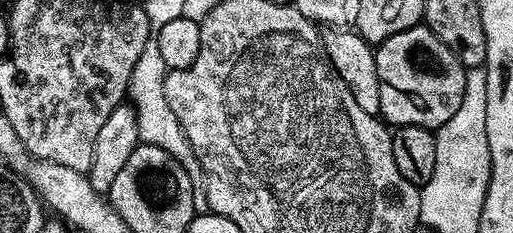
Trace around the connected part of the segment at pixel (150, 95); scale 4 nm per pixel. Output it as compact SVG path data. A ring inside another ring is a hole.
M151 39L148 43L144 43L144 52L140 55L140 59L136 59L136 67L132 67L132 79L128 94L136 111L138 140L144 145L164 147L164 151L168 151L168 155L178 159L188 171L188 179L192 179L195 210L202 211L207 208L204 167L200 167L200 159L196 155L196 151L192 151L192 143L188 143L188 139L180 127L180 119L176 119L172 107L168 107L168 98L164 95L164 79L167 72L157 40Z

